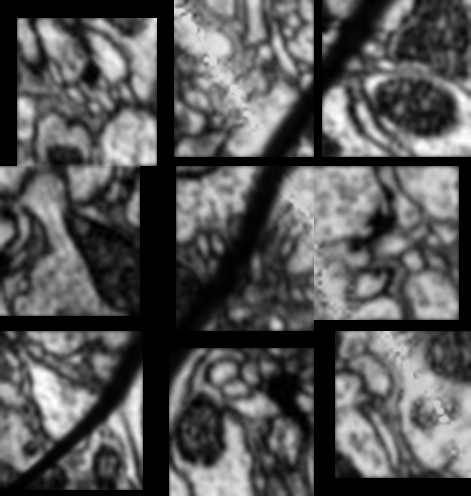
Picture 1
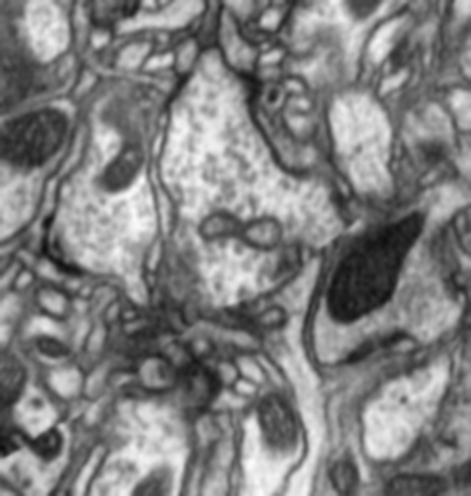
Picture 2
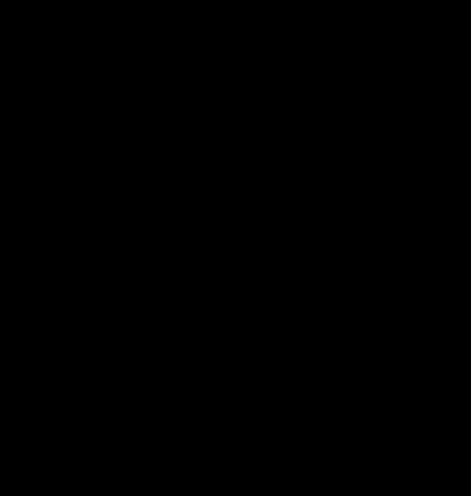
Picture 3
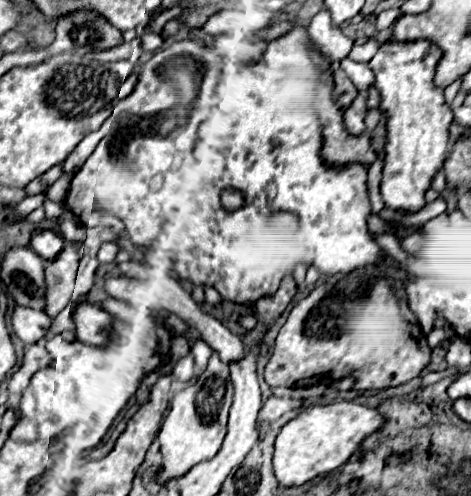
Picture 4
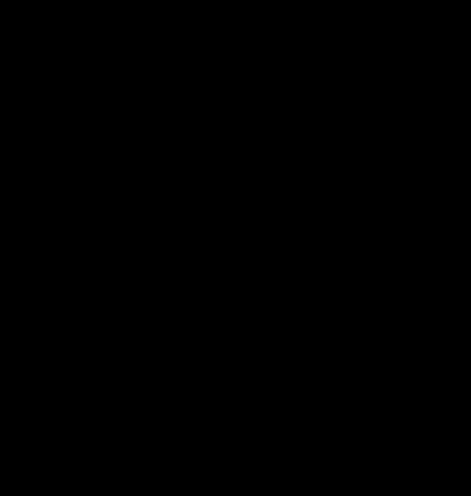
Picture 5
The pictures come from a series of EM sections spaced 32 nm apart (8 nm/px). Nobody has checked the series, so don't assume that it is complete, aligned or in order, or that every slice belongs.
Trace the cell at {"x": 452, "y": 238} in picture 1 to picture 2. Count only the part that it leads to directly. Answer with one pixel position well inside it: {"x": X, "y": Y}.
{"x": 6, "y": 250}

